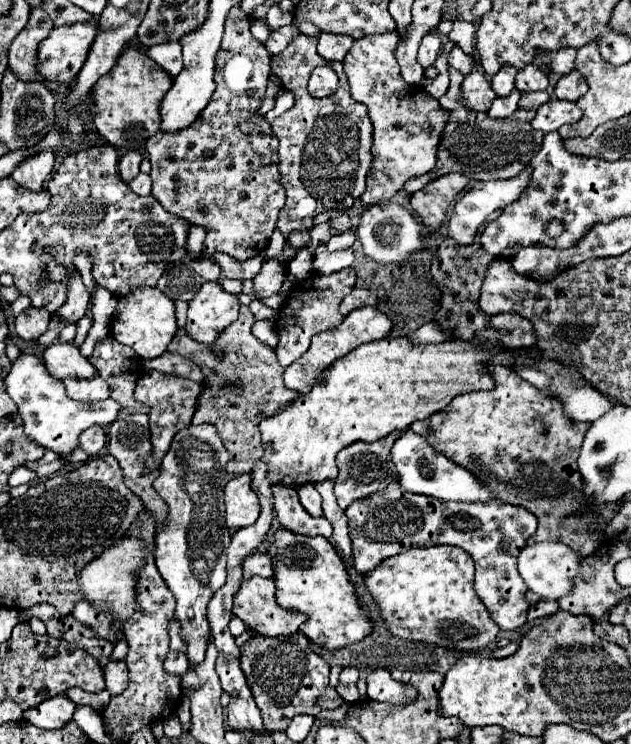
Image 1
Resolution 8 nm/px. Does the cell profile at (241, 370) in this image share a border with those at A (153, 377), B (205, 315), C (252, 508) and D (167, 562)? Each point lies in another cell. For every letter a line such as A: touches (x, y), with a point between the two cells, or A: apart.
A: touches (197, 404)
B: touches (218, 334)
C: touches (241, 474)
D: touches (220, 439)

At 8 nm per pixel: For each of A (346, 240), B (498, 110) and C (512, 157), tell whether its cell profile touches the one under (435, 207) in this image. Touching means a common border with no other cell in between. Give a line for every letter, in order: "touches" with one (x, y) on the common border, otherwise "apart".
A: apart
B: apart
C: touches (443, 175)

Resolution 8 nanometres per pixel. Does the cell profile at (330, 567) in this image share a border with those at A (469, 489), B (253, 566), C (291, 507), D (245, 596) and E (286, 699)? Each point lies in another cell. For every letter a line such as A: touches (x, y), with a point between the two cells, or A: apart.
A: apart
B: touches (273, 564)
C: touches (304, 535)
D: touches (289, 609)
E: touches (306, 637)

